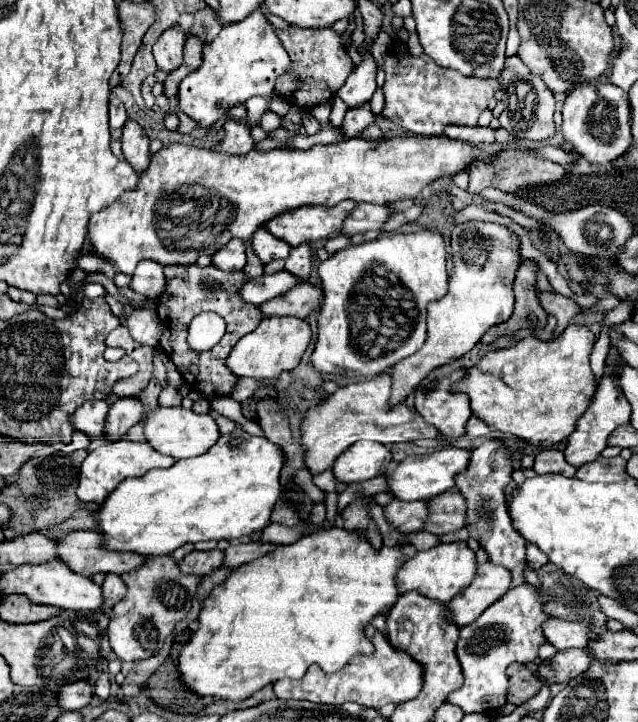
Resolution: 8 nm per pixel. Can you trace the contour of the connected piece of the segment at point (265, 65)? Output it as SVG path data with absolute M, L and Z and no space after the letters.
M263 9L251 13L247 19L225 25L211 45L203 47L203 63L189 73L179 85L179 109L197 121L199 127L209 129L225 115L227 109L245 103L249 97L269 97L275 79L291 65L273 25L265 19Z

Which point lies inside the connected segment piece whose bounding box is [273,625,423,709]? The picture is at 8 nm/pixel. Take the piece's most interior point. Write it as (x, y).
(386, 676)

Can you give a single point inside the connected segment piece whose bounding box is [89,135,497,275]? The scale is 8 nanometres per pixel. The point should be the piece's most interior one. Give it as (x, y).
(189, 201)

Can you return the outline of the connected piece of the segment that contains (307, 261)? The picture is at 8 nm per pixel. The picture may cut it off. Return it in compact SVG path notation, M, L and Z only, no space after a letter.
M303 243L299 247L293 247L287 261L285 271L293 273L295 277L301 277L301 281L307 281L311 275L311 247L309 243Z

